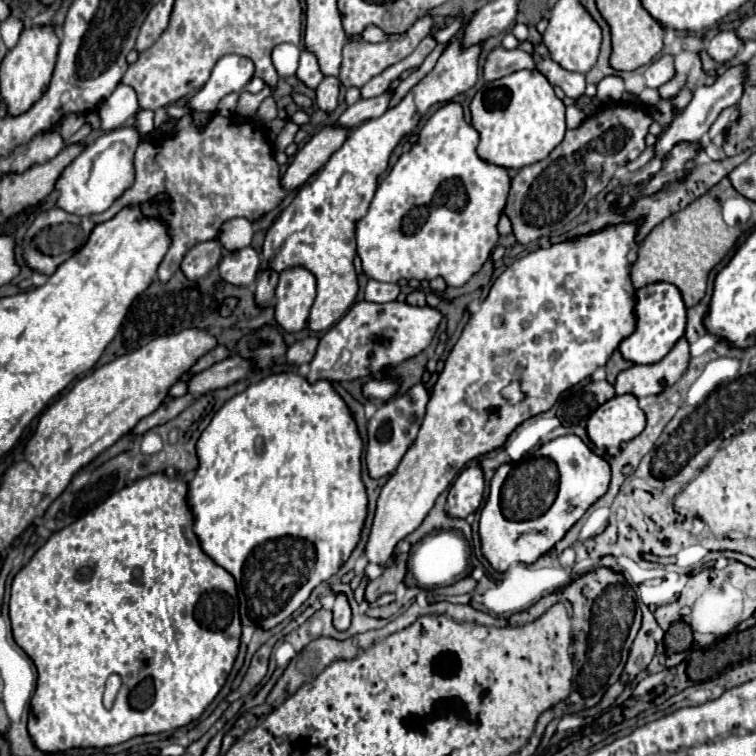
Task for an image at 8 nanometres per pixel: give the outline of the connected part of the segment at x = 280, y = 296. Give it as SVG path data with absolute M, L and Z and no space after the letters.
M290 267L280 273L276 287L276 321L286 331L300 331L316 297L316 277L306 267Z

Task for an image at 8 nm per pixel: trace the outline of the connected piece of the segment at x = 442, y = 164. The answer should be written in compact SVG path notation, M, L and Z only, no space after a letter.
M448 101L442 107L438 107L432 117L426 119L426 123L422 125L420 133L418 133L418 141L412 145L412 149L408 153L404 153L396 165L390 169L390 173L386 175L386 179L378 185L376 195L368 207L368 213L356 223L356 243L358 243L358 255L362 259L362 269L370 279L376 281L386 281L386 283L396 283L400 279L418 279L418 281L430 281L434 277L442 277L446 281L448 287L460 287L464 285L474 273L478 273L482 269L482 265L488 261L492 249L498 243L498 219L504 213L504 205L506 205L506 197L510 191L510 175L504 167L498 167L494 163L484 161L482 157L478 157L476 147L480 143L480 133L464 119L464 109L462 103L458 101Z

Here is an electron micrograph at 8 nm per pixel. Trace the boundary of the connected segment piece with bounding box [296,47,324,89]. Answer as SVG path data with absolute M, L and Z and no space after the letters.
M302 47L302 53L300 53L300 65L298 65L298 71L296 71L296 77L300 81L304 81L310 89L316 89L318 83L322 81L322 71L318 67L318 59L312 51L304 49Z

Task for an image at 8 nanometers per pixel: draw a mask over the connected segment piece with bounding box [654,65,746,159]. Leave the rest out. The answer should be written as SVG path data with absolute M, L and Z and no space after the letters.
M738 65L728 69L726 73L722 73L714 85L710 87L698 87L694 91L692 101L688 103L688 107L680 113L680 117L676 117L672 121L672 125L668 127L668 131L664 135L658 137L656 145L654 145L654 159L664 159L678 143L698 143L710 129L710 125L716 121L716 117L720 115L722 109L736 105L742 97L742 79L744 79L744 69L746 65Z

